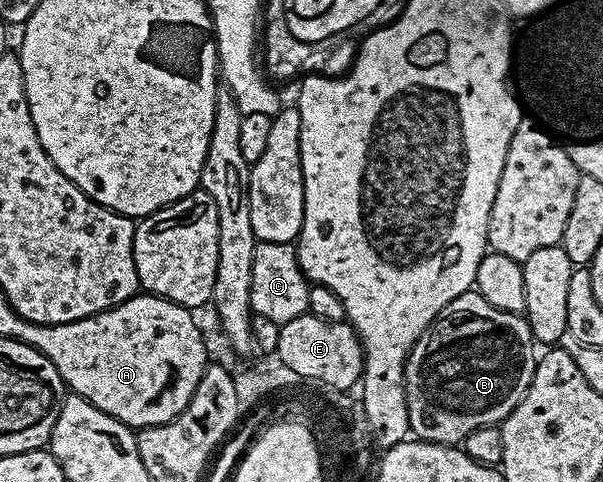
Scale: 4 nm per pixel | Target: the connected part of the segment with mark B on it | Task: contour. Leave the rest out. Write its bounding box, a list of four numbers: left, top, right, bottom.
[405,289,539,446]

